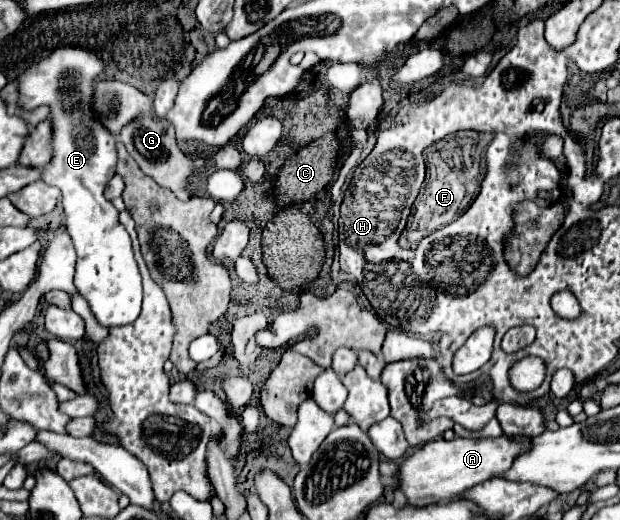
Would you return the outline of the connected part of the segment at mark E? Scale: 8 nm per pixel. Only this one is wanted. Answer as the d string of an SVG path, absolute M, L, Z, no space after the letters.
M60 47L54 49L48 57L32 61L30 67L16 77L16 83L20 93L18 105L22 109L30 111L40 105L50 107L52 159L46 163L46 167L42 167L42 181L62 191L66 227L78 253L74 285L80 291L80 295L90 303L90 309L96 315L98 323L104 327L116 327L116 325L126 325L138 317L142 305L142 281L130 247L130 235L120 225L116 207L104 197L104 187L116 173L118 155L116 155L116 137L98 121L94 113L94 89L96 89L96 79L100 77L102 71L104 67L96 53L82 47Z

